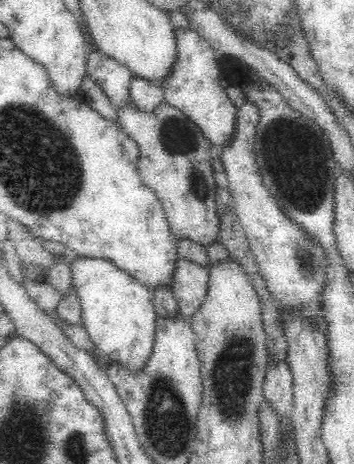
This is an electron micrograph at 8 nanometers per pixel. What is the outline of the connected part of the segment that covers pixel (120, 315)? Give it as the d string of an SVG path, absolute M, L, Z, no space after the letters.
M74 257L71 268L71 282L76 288L79 301L81 301L82 325L85 327L89 339L101 354L111 358L113 363L125 368L135 378L137 372L145 370L153 346L155 346L159 317L153 304L153 292L105 259Z

